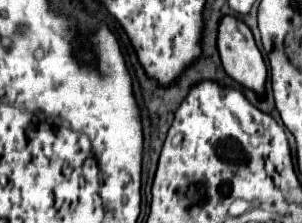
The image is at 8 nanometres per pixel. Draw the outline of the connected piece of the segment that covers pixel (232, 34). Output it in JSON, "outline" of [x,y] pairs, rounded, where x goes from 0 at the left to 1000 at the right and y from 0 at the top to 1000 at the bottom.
{"outline":[[[742,72],[722,108],[715,206],[748,332],[848,422],[868,422],[881,287],[841,188],[834,135],[781,72]]]}

